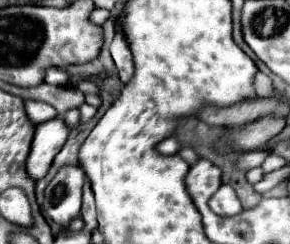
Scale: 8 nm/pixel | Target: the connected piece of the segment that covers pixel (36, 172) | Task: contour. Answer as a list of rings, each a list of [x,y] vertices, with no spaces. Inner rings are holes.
[[[59,117],[35,127],[31,153],[29,153],[27,165],[25,165],[27,175],[33,181],[39,181],[47,175],[47,171],[51,167],[51,161],[61,151],[61,147],[65,145],[67,135],[69,135],[69,129]]]

